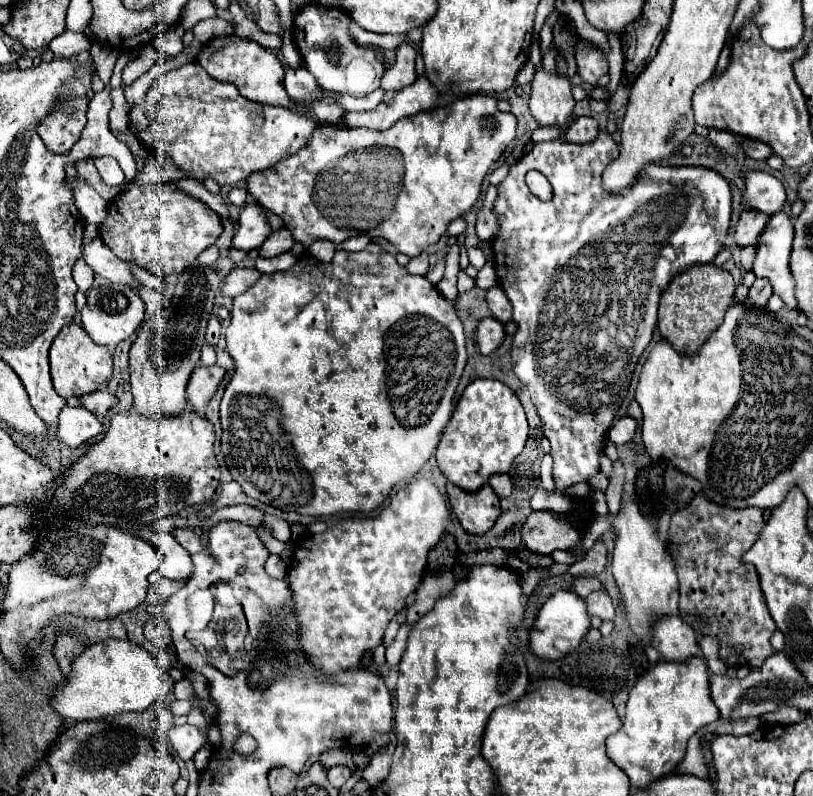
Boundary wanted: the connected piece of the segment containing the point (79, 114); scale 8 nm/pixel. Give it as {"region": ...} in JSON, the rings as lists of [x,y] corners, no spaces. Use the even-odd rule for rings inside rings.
{"region":[[[87,96],[63,100],[61,108],[55,108],[37,124],[37,134],[51,152],[63,154],[79,140],[87,122],[88,104]]]}

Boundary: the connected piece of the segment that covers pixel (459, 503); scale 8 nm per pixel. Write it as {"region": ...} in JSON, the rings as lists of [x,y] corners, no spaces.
{"region":[[[447,482],[447,496],[461,526],[469,534],[485,534],[501,514],[499,498],[487,484],[477,492],[467,492]]]}

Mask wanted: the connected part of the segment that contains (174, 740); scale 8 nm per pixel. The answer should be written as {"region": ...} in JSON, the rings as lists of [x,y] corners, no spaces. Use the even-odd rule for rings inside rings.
{"region":[[[189,724],[183,726],[173,726],[167,734],[165,740],[171,744],[171,748],[179,754],[181,760],[191,760],[193,754],[205,744],[205,734]]]}

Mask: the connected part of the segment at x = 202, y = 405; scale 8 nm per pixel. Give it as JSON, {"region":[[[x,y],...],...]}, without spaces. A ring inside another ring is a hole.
{"region":[[[197,366],[187,384],[189,410],[193,410],[195,414],[203,414],[215,390],[219,388],[219,382],[223,380],[223,376],[225,376],[225,370],[221,366],[211,366],[211,368]]]}

